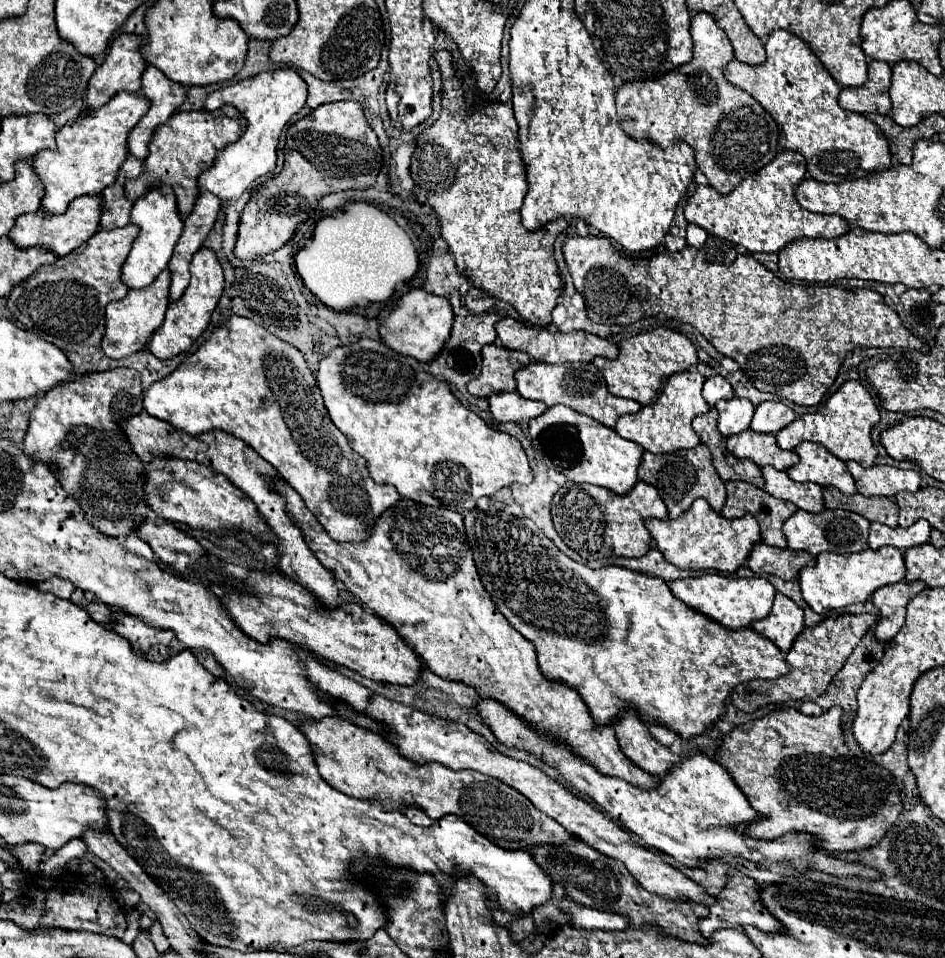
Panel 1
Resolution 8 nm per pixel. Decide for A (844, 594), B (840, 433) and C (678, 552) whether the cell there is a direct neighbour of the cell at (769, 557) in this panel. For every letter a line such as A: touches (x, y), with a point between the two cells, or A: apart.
A: touches (807, 566)
B: apart
C: touches (750, 551)

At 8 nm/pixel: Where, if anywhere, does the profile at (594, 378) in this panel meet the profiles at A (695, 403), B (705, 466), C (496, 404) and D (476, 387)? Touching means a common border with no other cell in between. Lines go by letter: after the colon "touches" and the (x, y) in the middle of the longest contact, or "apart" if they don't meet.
A: touches (626, 414)
B: apart
C: touches (531, 398)
D: touches (517, 370)

